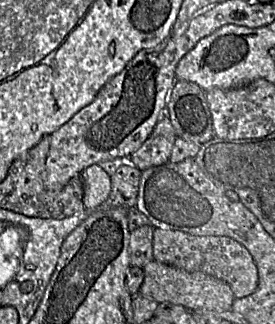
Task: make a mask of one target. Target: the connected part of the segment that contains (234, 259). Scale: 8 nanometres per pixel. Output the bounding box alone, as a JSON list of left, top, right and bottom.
[153,228,258,299]

